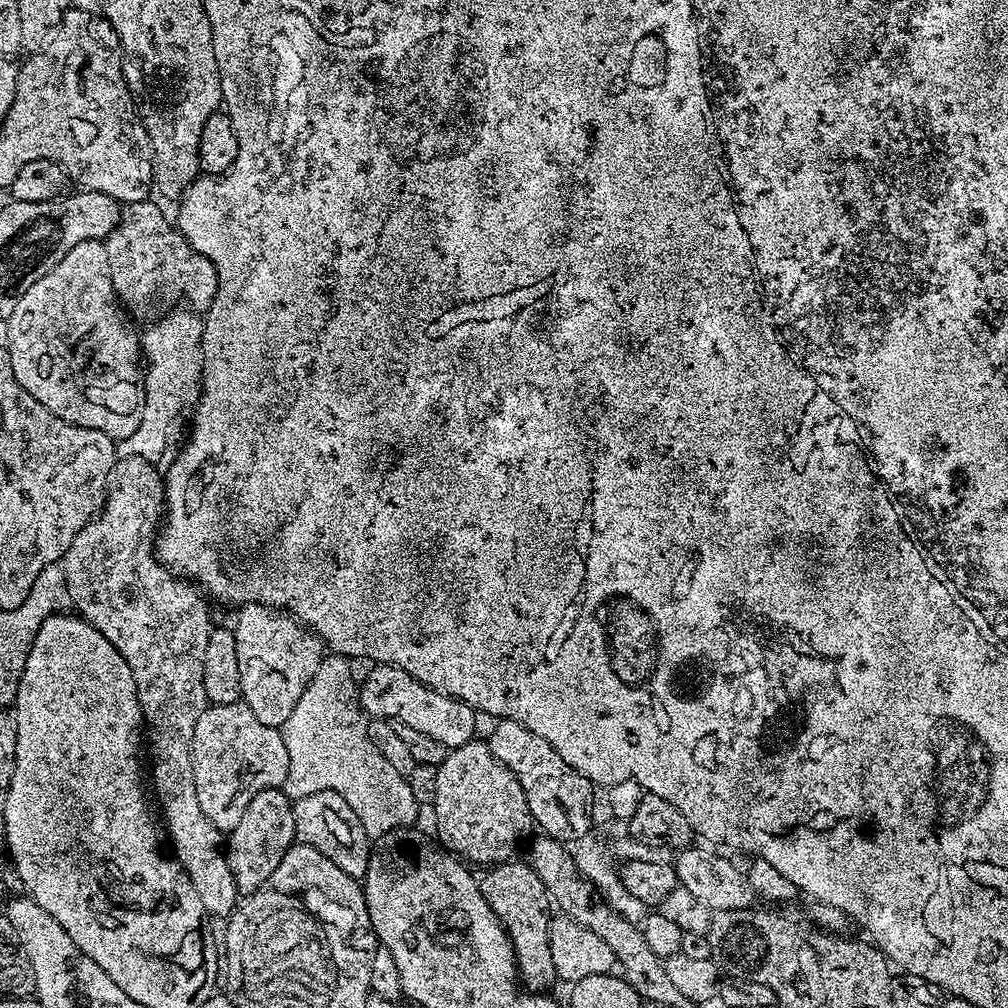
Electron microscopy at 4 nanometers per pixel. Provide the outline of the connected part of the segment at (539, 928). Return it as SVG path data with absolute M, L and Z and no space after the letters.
M516 863L485 867L481 871L484 873L479 873L478 879L482 898L486 898L486 906L494 910L498 922L510 938L516 959L516 974L521 985L533 994L540 994L558 980L554 970L554 958L550 958L550 901L546 886L542 886L542 878L538 878L531 863Z

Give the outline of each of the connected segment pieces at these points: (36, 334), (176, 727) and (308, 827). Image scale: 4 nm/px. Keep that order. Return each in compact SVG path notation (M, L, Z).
M103 240L78 242L50 274L42 274L18 298L18 306L14 306L14 314L8 316L7 322L10 366L14 366L14 378L22 382L26 394L34 394L50 414L74 426L102 430L102 434L115 441L134 434L142 420L144 404L141 333L136 332L133 317L116 298L114 282L110 282L110 258L106 258Z
M146 458L117 459L108 479L103 508L93 516L92 521L82 526L82 530L78 530L74 542L64 554L62 567L68 577L71 607L87 624L97 628L111 642L114 650L118 650L118 654L126 658L126 666L130 666L134 674L138 702L146 725L146 748L147 751L148 748L152 751L150 788L154 796L156 791L155 799L166 825L171 851L186 870L194 890L198 890L198 898L202 898L205 913L224 918L237 907L236 883L234 874L230 874L222 834L214 826L214 822L210 822L210 818L202 814L202 806L198 806L198 790L194 790L192 769L194 726L196 720L202 718L204 709L209 707L204 685L204 667L206 646L210 642L214 621L212 612L208 609L209 597L200 585L175 576L156 556L156 537L161 531L165 512L164 477L161 469Z
M318 790L318 794L306 794L306 798L294 801L294 830L297 841L306 846L314 846L318 854L326 854L338 870L346 870L356 880L363 881L370 859L370 838L358 822L358 814L350 810L346 798L342 794L334 794L334 790Z

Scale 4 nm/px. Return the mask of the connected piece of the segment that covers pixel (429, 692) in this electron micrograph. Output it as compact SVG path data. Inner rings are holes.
M377 664L371 670L373 672L365 680L363 677L359 685L360 707L369 717L410 726L427 734L429 738L442 742L442 746L450 750L470 743L477 735L478 713L466 702L418 682L410 674L406 674L406 670L398 670L398 666Z

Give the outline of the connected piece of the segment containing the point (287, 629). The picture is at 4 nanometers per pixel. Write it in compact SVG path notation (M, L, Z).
M245 604L239 609L234 623L238 674L242 702L254 710L258 722L271 728L283 729L286 718L298 706L302 690L310 686L310 678L318 674L326 649L323 640L305 624L265 604Z

